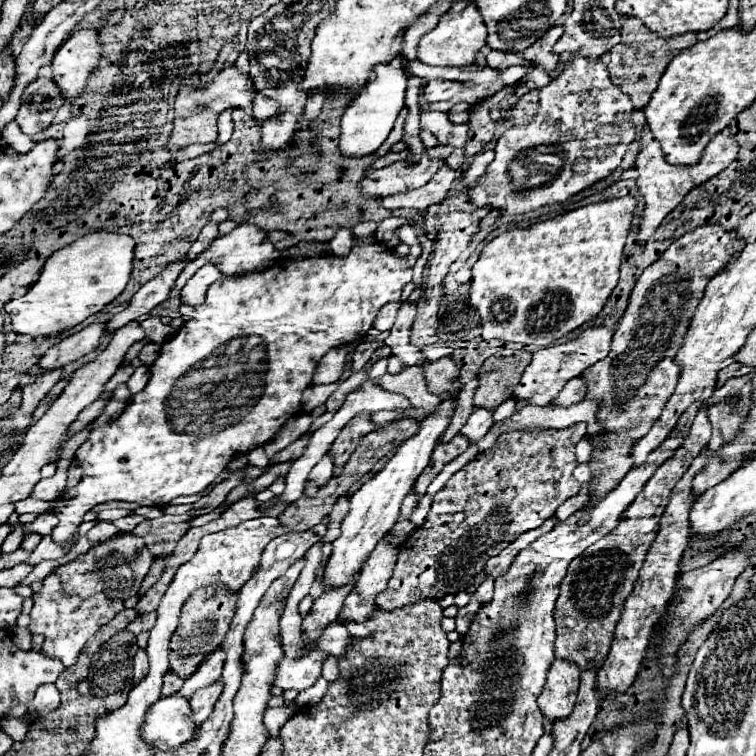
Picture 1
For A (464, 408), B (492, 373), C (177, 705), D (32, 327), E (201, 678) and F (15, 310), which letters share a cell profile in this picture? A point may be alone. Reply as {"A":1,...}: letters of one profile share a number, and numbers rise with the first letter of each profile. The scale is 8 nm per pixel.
{"A":1,"B":2,"C":3,"D":4,"E":5,"F":4}

